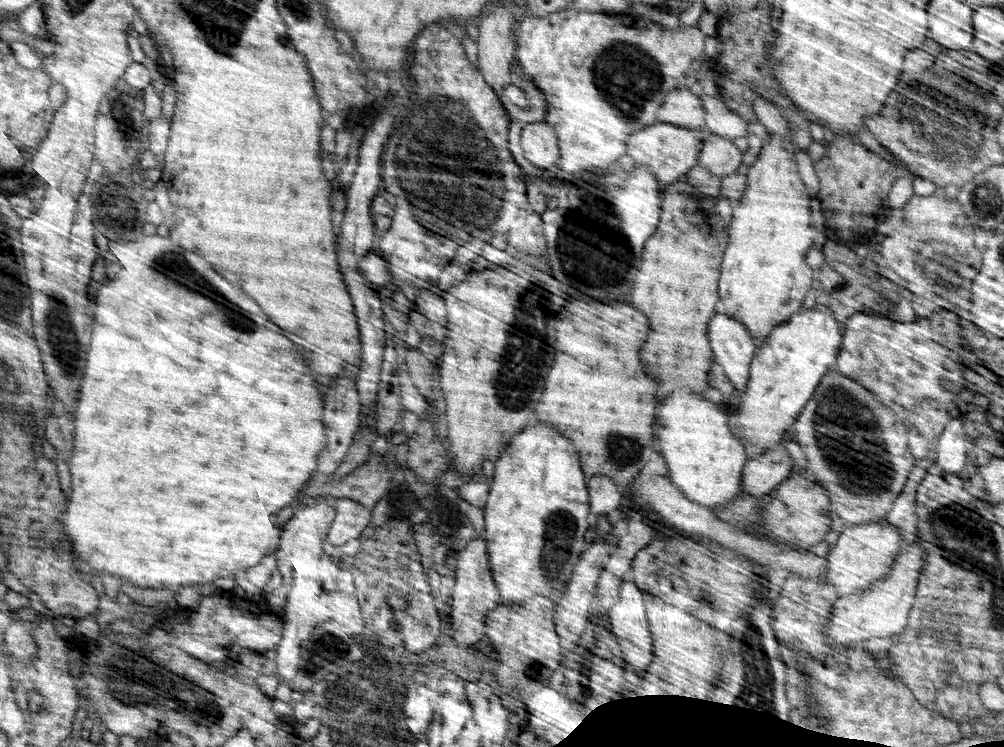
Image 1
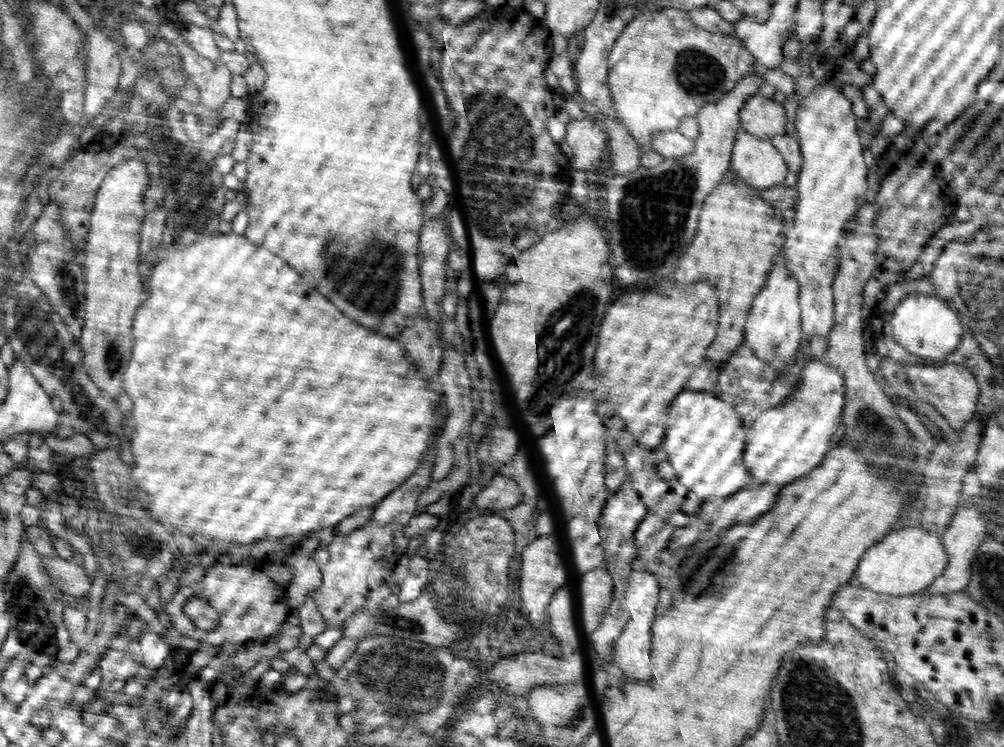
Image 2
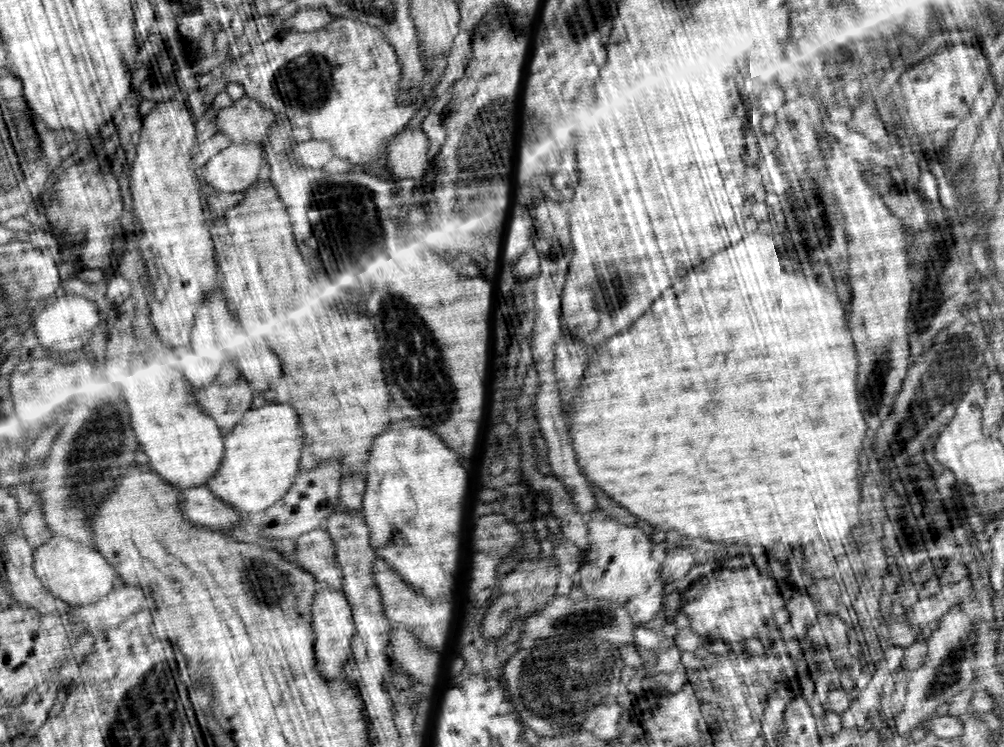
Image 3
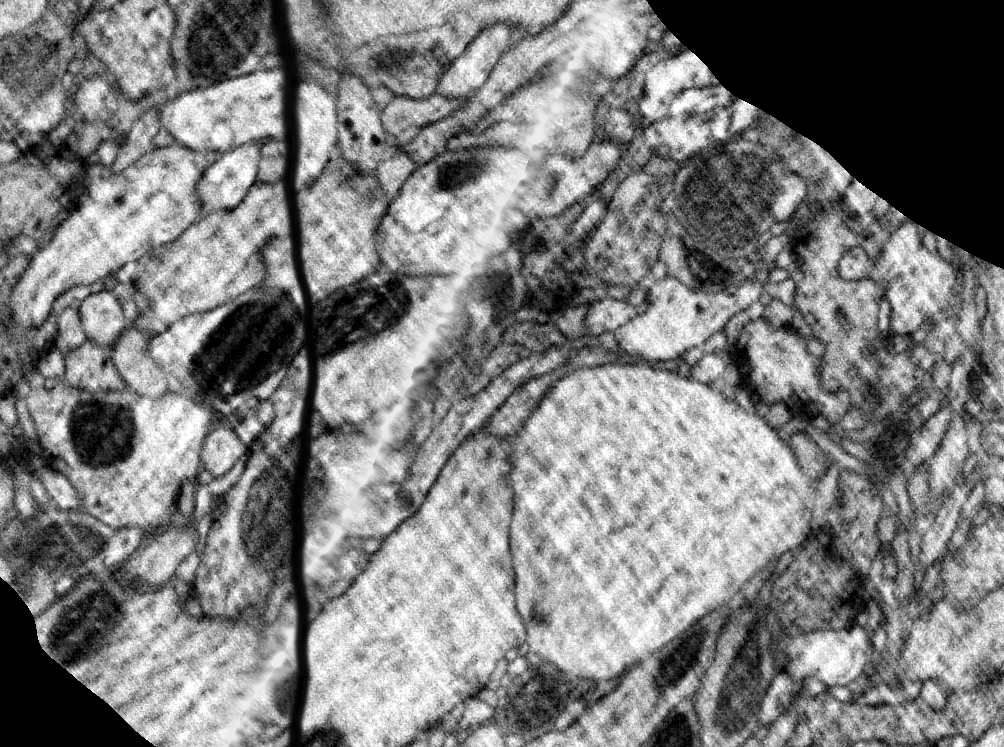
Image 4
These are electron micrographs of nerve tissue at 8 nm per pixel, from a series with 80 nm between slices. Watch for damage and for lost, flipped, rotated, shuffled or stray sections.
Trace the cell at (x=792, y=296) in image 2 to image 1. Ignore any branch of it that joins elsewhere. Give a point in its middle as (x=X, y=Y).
(x=732, y=346)

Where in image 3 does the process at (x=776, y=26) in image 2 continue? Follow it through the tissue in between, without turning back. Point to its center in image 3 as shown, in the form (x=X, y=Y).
(x=263, y=28)

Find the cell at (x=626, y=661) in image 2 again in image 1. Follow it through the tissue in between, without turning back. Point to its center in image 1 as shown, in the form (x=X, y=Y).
(x=628, y=619)

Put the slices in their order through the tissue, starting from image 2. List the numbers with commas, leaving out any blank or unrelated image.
2, 3, 4, 1

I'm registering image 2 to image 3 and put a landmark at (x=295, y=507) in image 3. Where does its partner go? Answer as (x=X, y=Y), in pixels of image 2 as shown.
(x=676, y=499)

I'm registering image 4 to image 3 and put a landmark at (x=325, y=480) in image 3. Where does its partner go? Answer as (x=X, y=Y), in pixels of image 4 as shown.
(x=360, y=175)

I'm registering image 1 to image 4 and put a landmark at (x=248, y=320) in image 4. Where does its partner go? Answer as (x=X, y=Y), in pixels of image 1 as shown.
(x=612, y=255)

